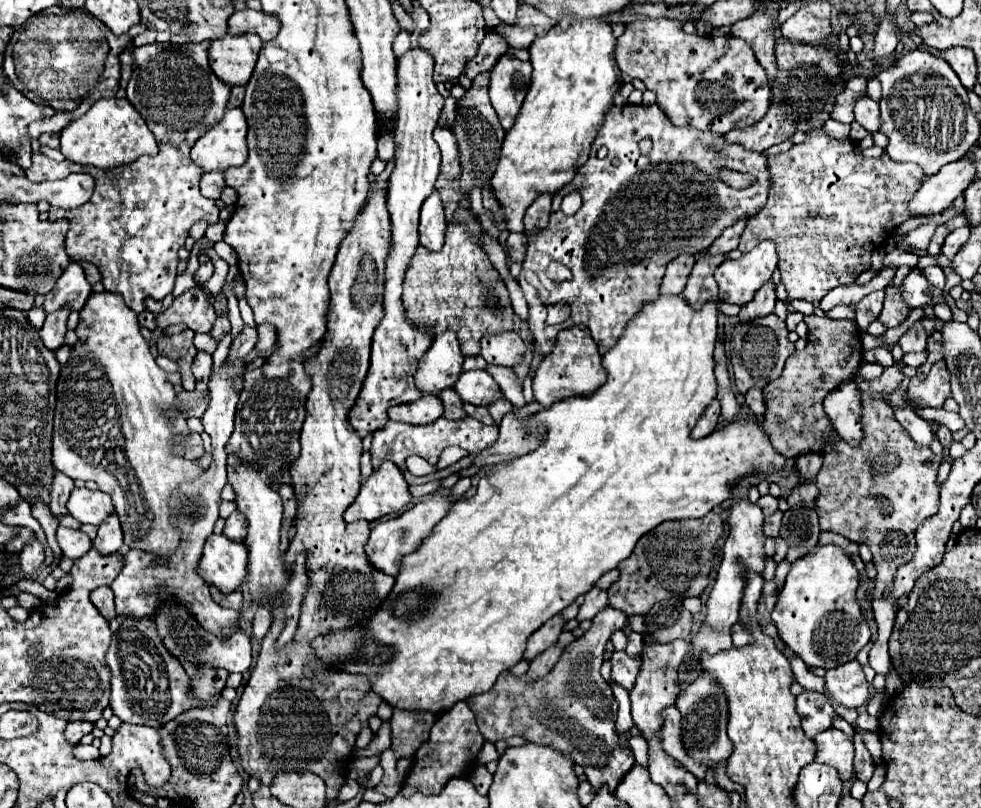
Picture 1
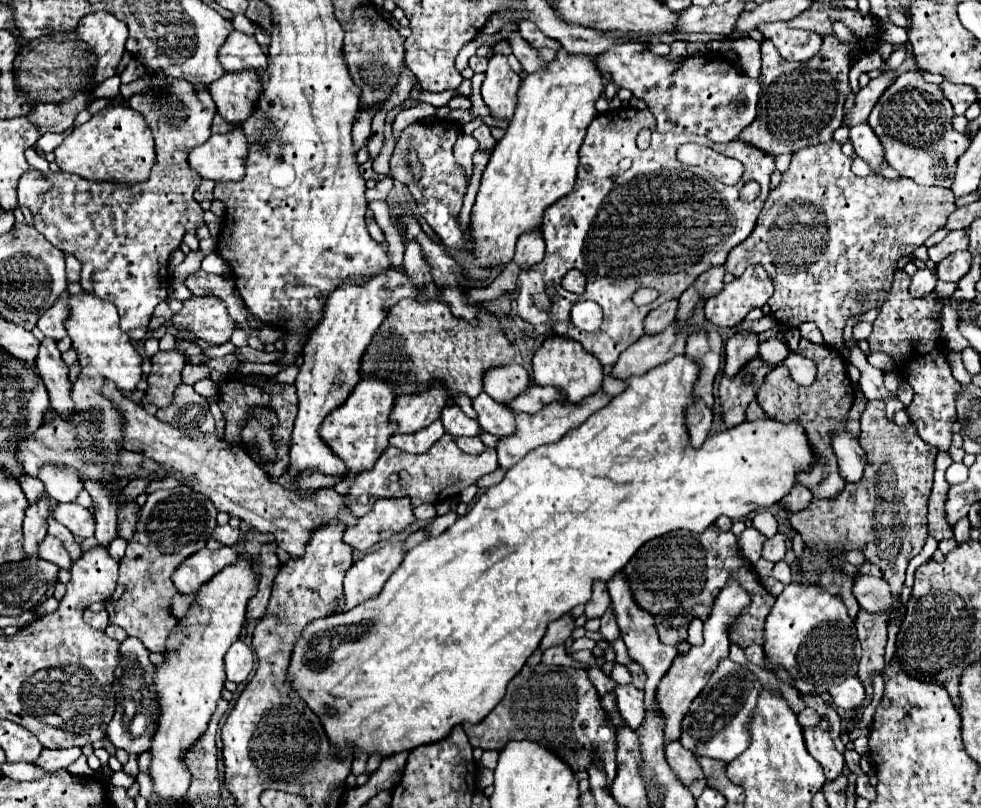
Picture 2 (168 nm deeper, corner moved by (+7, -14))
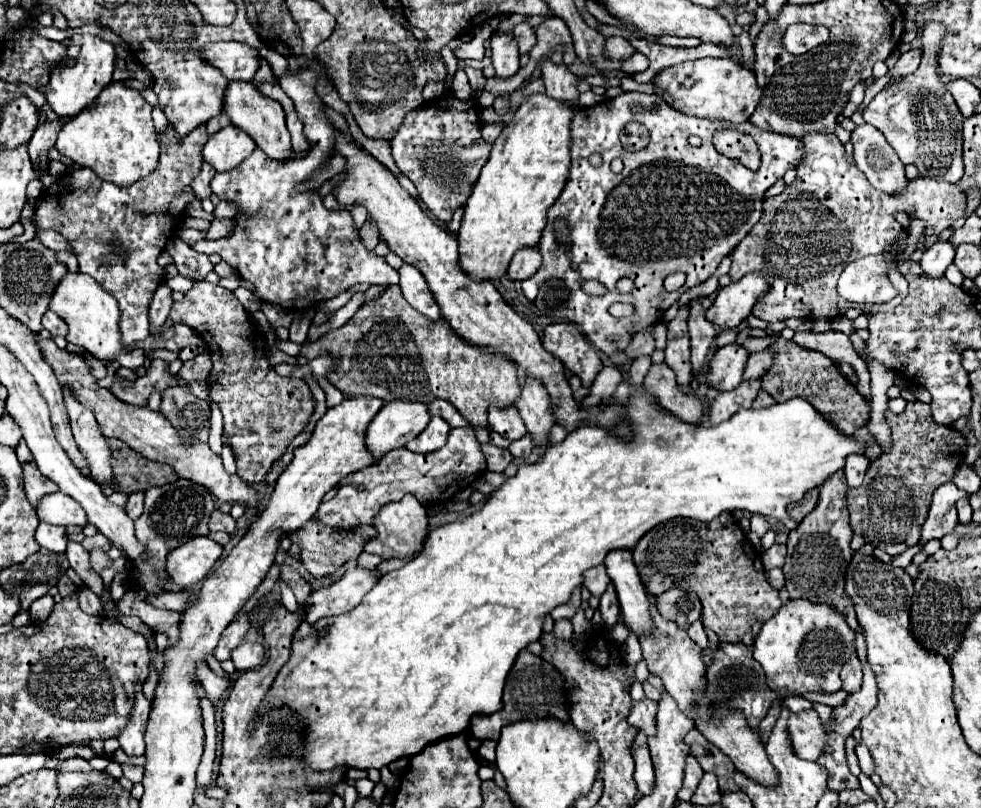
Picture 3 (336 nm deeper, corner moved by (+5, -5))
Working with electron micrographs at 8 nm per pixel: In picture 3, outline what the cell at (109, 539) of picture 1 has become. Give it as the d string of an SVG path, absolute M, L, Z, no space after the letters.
M63 388L63 396L65 396L65 406L69 412L73 436L77 440L81 452L85 454L89 470L101 486L107 486L107 482L111 480L109 446L107 446L103 434L99 432L99 426L97 426L93 414L83 404L79 404L67 388Z

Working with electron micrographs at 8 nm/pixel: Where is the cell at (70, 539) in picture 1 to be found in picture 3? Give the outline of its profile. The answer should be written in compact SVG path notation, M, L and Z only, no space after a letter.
M39 522L39 528L35 532L35 540L39 542L39 546L43 546L51 552L65 552L65 548L67 548L67 532L63 526Z

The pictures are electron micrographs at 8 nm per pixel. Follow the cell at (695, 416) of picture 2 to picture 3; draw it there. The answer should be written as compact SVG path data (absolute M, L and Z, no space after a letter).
M663 362L663 364L653 364L643 380L643 388L657 398L657 404L671 412L673 416L681 418L683 422L697 424L701 418L703 402L697 396L687 396L677 388L675 374L673 370Z

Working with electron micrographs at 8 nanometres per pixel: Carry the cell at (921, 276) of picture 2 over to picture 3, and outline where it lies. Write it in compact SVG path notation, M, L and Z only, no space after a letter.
M935 242L929 250L925 250L921 258L921 268L927 276L939 278L945 274L945 268L953 262L955 258L955 246L951 242Z

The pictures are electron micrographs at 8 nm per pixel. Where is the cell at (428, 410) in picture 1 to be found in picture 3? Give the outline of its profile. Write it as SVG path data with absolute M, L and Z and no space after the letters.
M433 416L429 420L429 426L417 438L413 438L411 442L407 442L405 448L411 450L411 452L423 452L423 454L439 450L447 442L449 430L451 430L451 426L443 418Z

